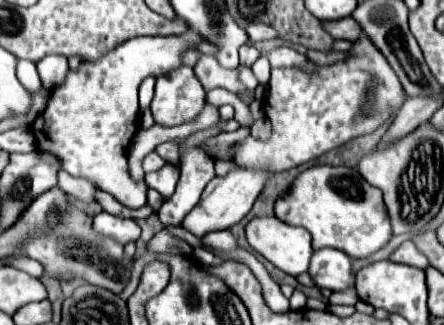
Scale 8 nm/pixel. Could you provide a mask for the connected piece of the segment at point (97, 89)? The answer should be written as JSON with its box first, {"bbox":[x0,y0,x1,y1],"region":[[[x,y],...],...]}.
{"bbox":[32,32,204,208],"region":[[[184,32],[180,36],[138,36],[130,38],[106,56],[102,56],[98,62],[82,62],[76,72],[68,72],[66,82],[52,90],[52,98],[46,106],[46,110],[34,120],[32,132],[36,136],[38,148],[44,152],[52,152],[60,158],[62,168],[70,172],[72,176],[88,178],[92,184],[96,184],[100,190],[106,190],[112,194],[120,204],[128,208],[142,208],[146,204],[146,182],[136,182],[130,176],[128,170],[128,138],[130,138],[130,126],[138,122],[138,88],[144,78],[148,76],[164,76],[176,68],[182,66],[182,54],[194,46],[204,42],[202,36],[196,36],[196,32]]]}

